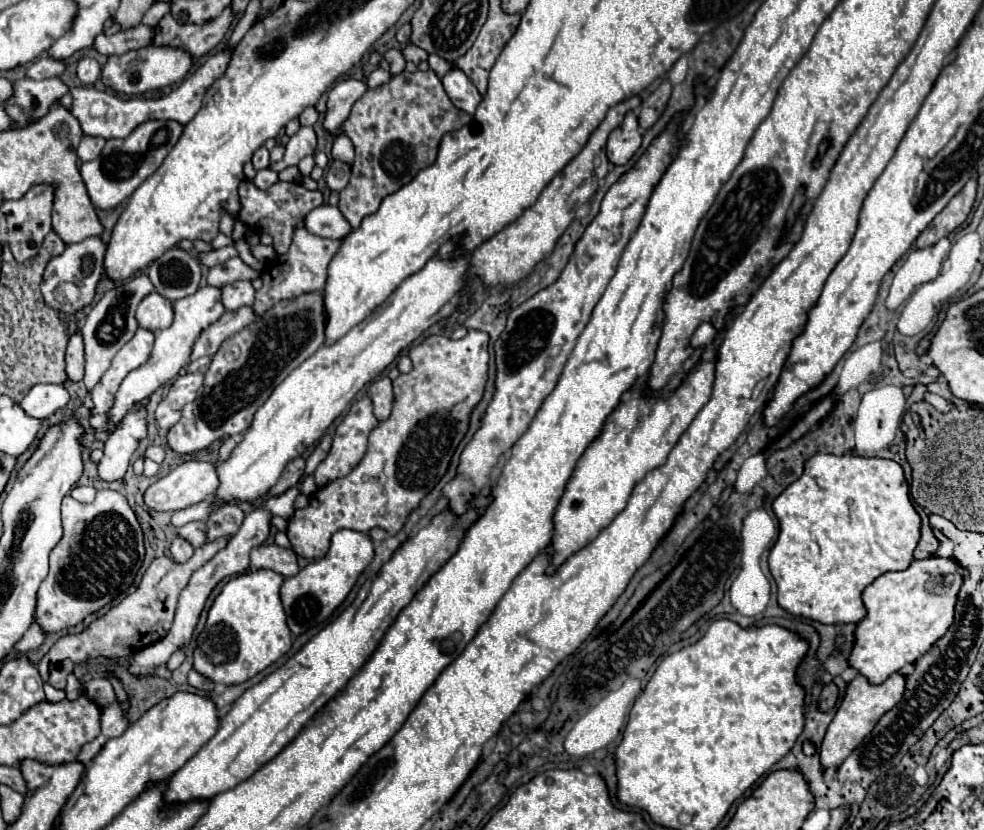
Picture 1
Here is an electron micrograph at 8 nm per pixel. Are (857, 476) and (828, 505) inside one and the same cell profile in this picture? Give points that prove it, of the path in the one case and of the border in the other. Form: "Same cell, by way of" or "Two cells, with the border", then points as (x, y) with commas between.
Same cell, by way of (843, 493)

